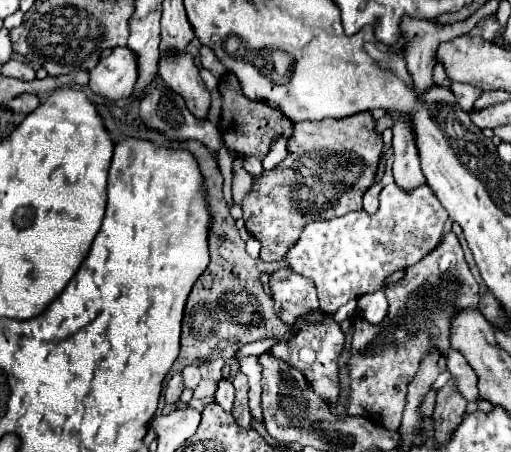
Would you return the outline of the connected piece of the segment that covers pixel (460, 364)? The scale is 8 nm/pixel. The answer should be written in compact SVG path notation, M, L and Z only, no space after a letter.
M446 234L436 250L426 254L416 266L410 266L406 276L398 284L386 286L384 292L390 308L380 326L372 326L360 316L354 318L354 340L348 364L352 376L348 414L370 412L372 420L382 422L388 430L398 430L406 404L406 388L420 366L420 358L434 346L448 356L448 370L458 380L462 398L476 402L476 372L448 342L450 318L462 308L478 308L478 284L464 260L456 234Z

